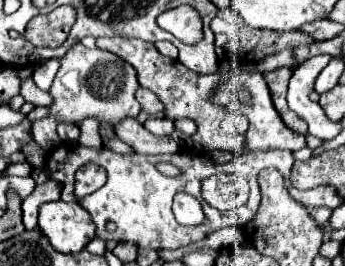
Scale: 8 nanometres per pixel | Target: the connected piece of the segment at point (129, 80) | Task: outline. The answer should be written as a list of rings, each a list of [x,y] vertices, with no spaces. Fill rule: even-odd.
[[[81,43],[73,45],[65,57],[61,57],[61,67],[55,75],[55,81],[49,89],[53,103],[49,107],[49,115],[45,119],[33,121],[33,141],[45,151],[51,153],[59,147],[61,139],[57,135],[57,123],[81,123],[83,119],[97,119],[115,125],[125,117],[137,117],[141,105],[135,99],[135,91],[139,89],[135,69],[123,61],[121,57],[103,51],[103,49],[87,49]]]

